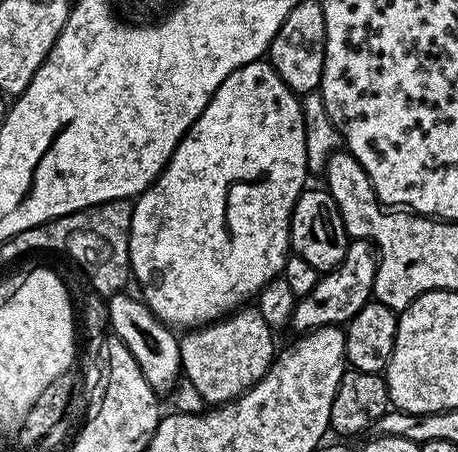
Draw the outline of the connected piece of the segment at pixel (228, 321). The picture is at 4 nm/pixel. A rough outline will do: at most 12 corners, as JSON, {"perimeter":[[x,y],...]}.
{"perimeter":[[255,305],[193,327],[183,378],[230,403],[278,354]]}

